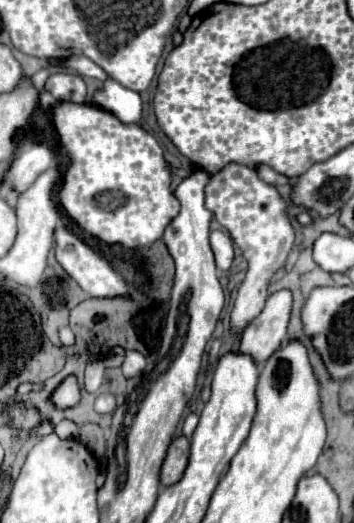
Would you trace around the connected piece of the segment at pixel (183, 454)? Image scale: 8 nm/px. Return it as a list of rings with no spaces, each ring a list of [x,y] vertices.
[[[184,436],[172,440],[160,474],[160,482],[164,486],[176,484],[184,476],[184,470],[188,466],[188,456],[190,456],[190,442]]]

